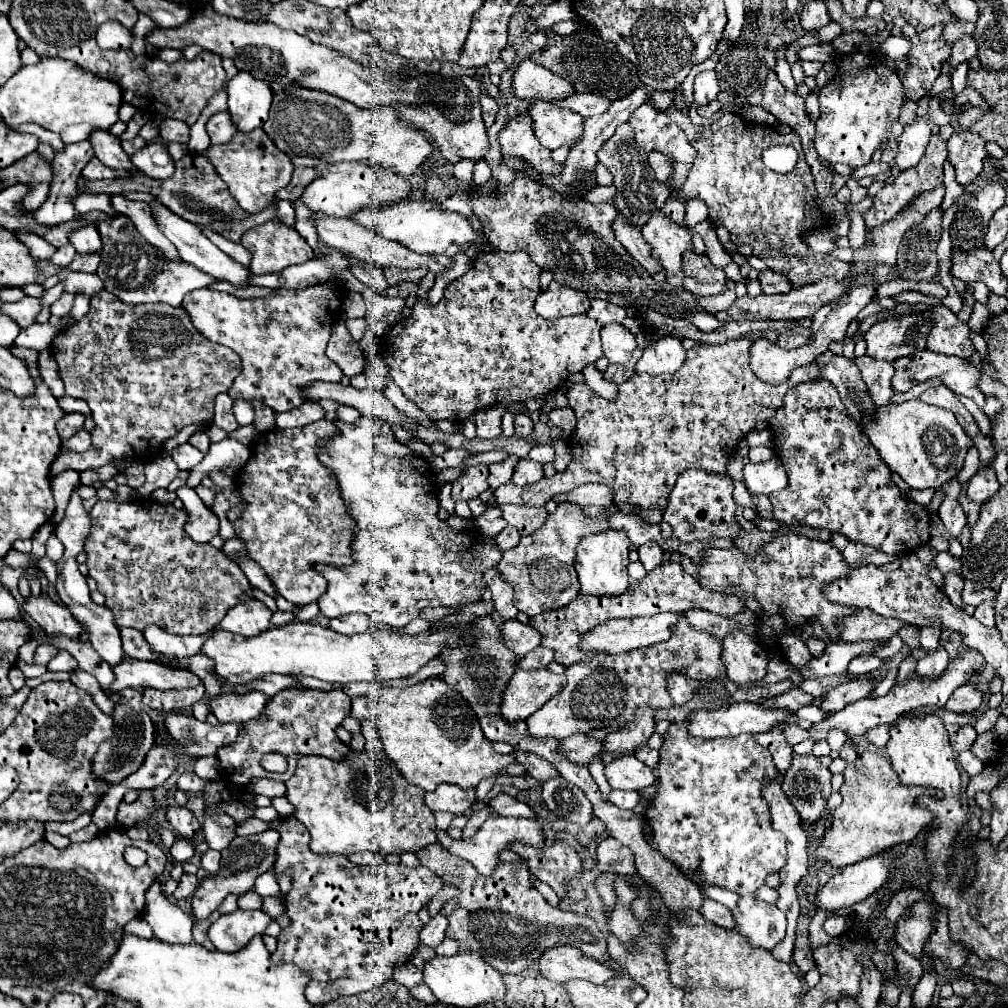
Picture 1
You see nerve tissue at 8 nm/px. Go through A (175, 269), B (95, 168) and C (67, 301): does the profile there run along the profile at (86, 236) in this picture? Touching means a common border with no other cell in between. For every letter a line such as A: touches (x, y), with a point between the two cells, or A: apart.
A: touches (99, 236)
B: apart
C: apart

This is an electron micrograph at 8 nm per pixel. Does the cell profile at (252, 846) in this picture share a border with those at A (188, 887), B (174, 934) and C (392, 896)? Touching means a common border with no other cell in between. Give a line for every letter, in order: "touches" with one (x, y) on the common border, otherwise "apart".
A: touches (195, 889)
B: touches (192, 916)
C: touches (276, 848)

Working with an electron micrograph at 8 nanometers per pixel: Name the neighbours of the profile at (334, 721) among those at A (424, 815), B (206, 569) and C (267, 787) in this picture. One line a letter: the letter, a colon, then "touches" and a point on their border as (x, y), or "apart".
A: touches (319, 756)
B: apart
C: touches (265, 778)

